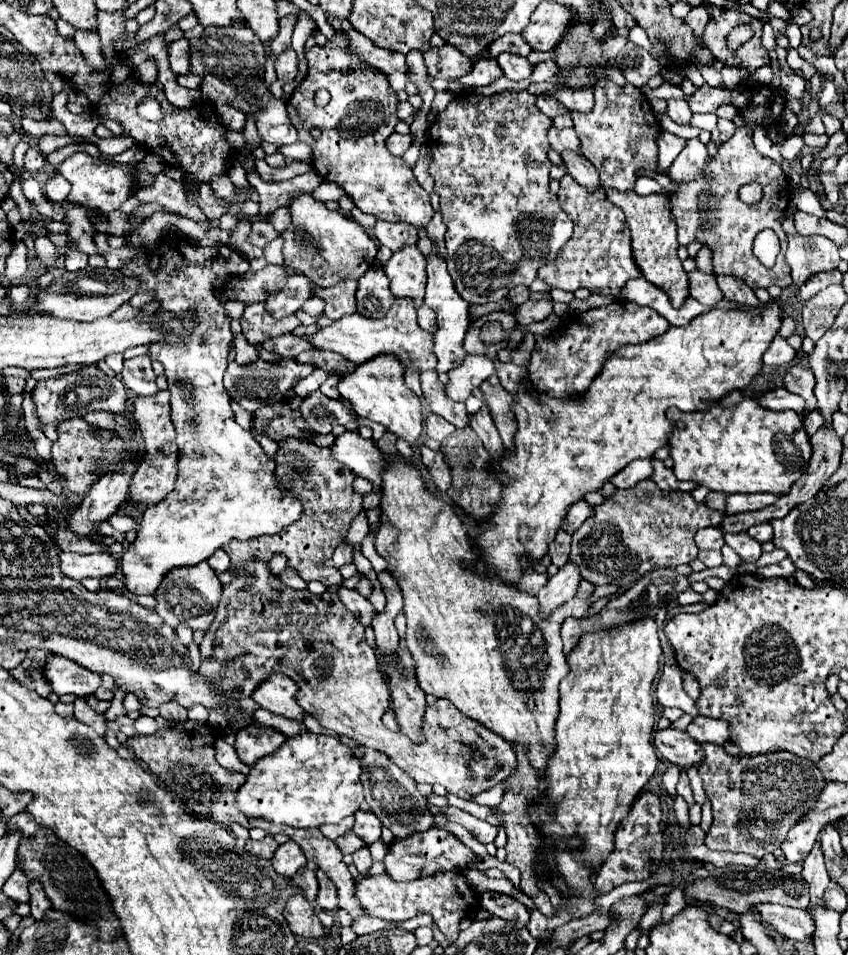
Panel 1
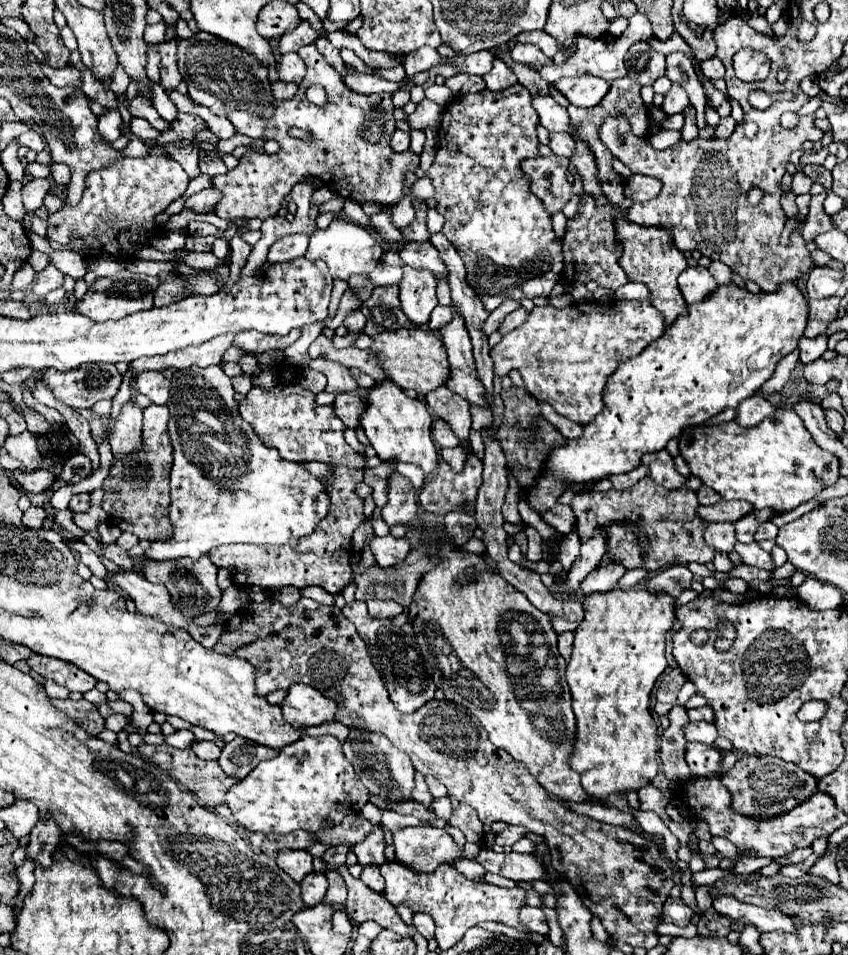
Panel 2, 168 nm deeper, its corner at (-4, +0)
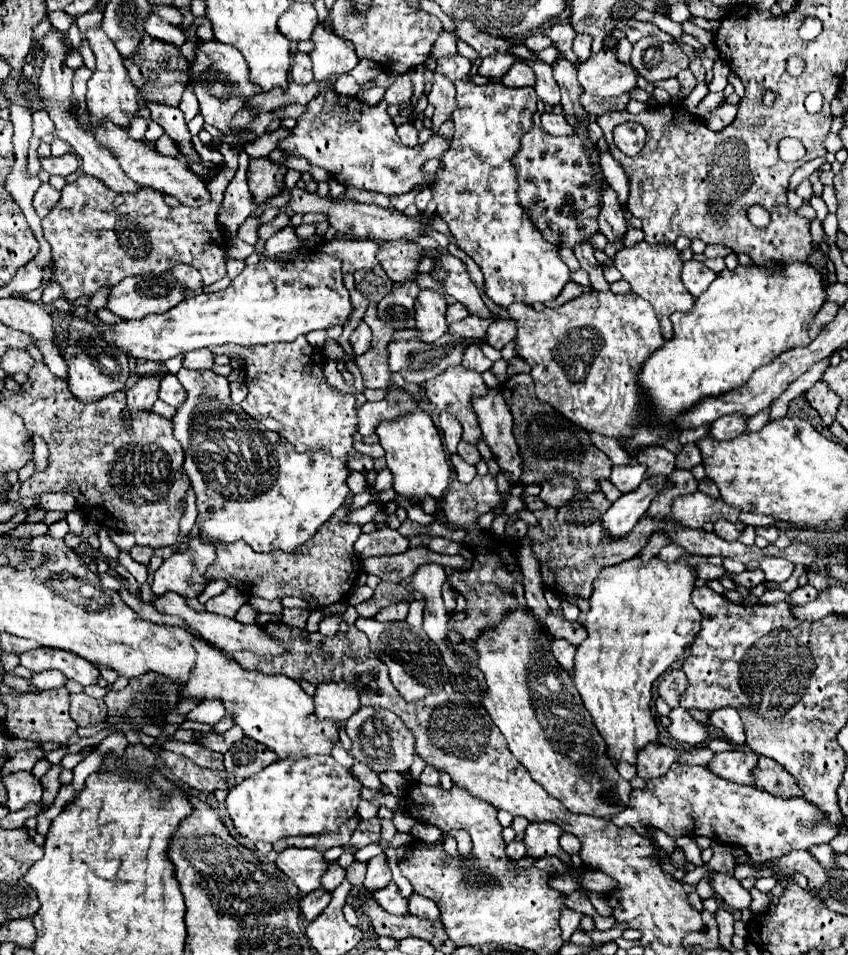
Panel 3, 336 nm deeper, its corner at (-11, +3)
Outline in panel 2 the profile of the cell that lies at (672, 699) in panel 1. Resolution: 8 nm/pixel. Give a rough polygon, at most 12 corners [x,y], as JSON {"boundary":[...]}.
{"boundary":[[687,709],[691,721],[713,721],[711,709]]}

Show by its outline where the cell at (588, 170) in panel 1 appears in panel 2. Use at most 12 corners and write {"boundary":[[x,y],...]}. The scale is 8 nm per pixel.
{"boundary":[[551,133],[549,147],[555,155],[573,157],[573,137]]}

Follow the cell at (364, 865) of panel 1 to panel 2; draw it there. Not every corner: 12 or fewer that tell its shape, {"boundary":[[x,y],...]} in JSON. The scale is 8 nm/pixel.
{"boundary":[[363,867],[361,881],[383,893],[385,881],[377,867]]}

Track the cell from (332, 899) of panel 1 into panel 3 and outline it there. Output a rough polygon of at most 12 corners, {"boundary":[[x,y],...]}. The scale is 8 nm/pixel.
{"boundary":[[358,860],[348,866],[346,878],[356,888],[364,882],[366,864]]}

